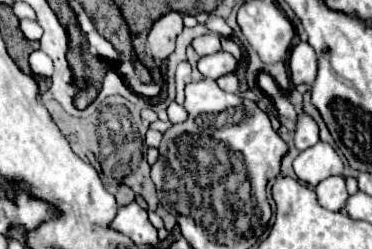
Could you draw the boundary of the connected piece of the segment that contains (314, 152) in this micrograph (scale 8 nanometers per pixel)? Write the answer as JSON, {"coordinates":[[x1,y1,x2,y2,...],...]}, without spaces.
{"coordinates":[[318,142,298,154,298,158,294,160,294,172,298,180,316,186,320,180,328,176,342,176,344,164,328,142]]}

